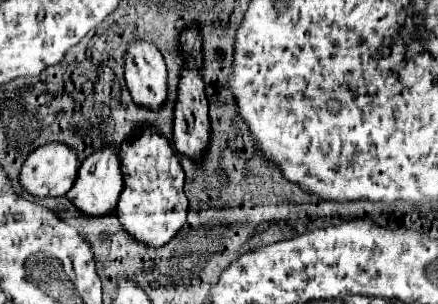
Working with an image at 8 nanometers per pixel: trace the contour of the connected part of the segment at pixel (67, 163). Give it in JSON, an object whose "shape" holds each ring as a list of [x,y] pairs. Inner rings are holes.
{"shape":[[[45,144],[27,156],[19,172],[21,186],[39,198],[65,196],[75,184],[77,156],[65,144]]]}

